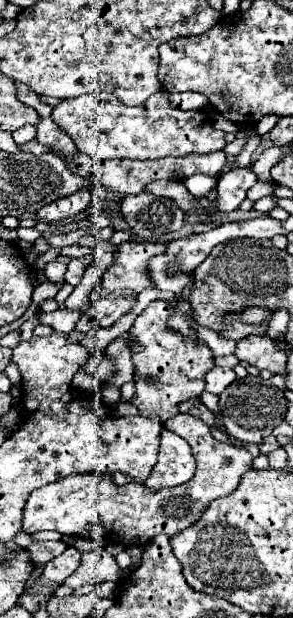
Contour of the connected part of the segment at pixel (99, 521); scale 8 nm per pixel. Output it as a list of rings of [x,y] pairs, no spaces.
[[[178,413],[166,421],[164,427],[186,439],[192,447],[196,473],[188,483],[154,491],[142,483],[116,485],[108,473],[74,473],[30,493],[24,507],[22,529],[28,535],[52,529],[62,535],[92,539],[96,539],[98,533],[98,537],[108,543],[144,547],[158,533],[172,537],[194,525],[210,501],[232,493],[238,487],[240,477],[252,469],[252,455],[246,449],[216,441],[210,435],[210,427],[192,415]]]

